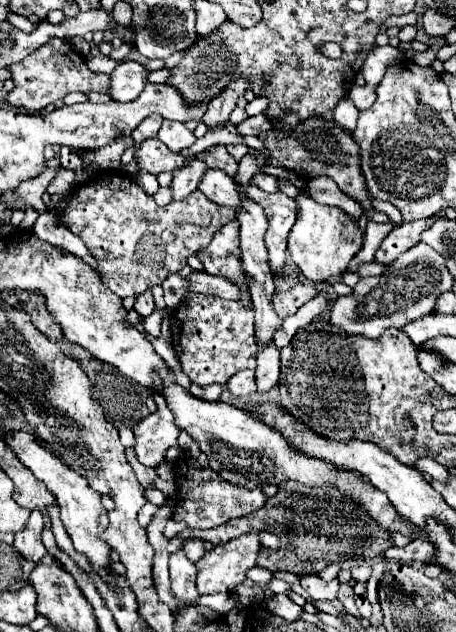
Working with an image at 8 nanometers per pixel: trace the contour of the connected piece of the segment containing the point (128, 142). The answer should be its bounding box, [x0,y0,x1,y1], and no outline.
[83,138,135,170]

